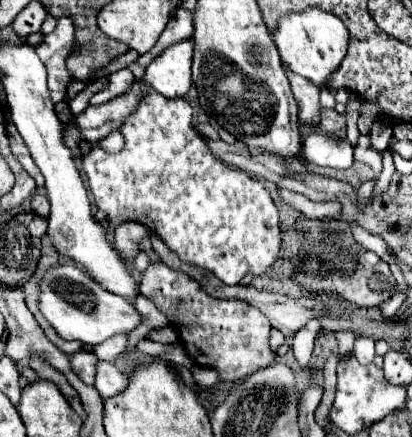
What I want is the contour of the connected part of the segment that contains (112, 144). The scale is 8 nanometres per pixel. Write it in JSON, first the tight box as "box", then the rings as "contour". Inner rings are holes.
{"box":[99,131,125,153],"contour":[[[113,131],[113,135],[107,135],[107,139],[101,139],[101,143],[99,143],[99,147],[101,147],[103,151],[109,151],[109,153],[121,151],[123,145],[125,145],[125,141],[123,141],[121,131]]]}

